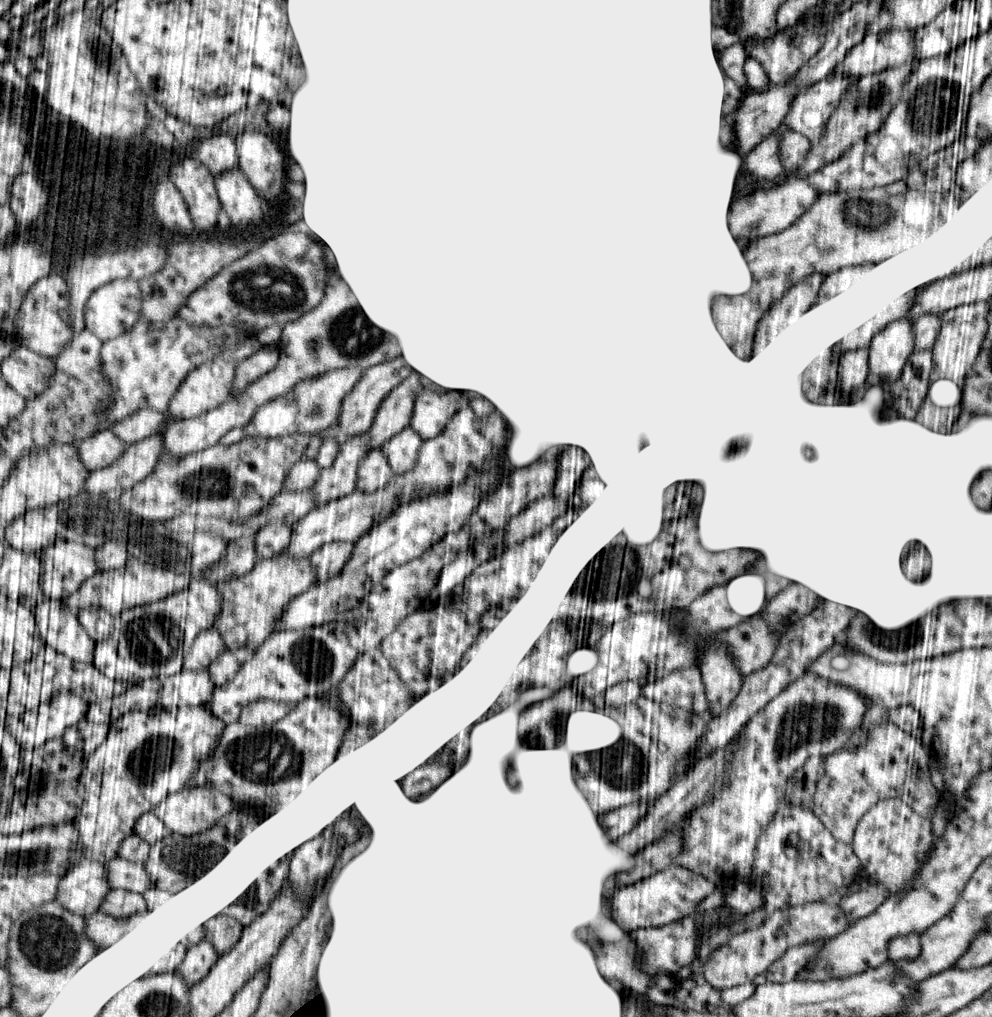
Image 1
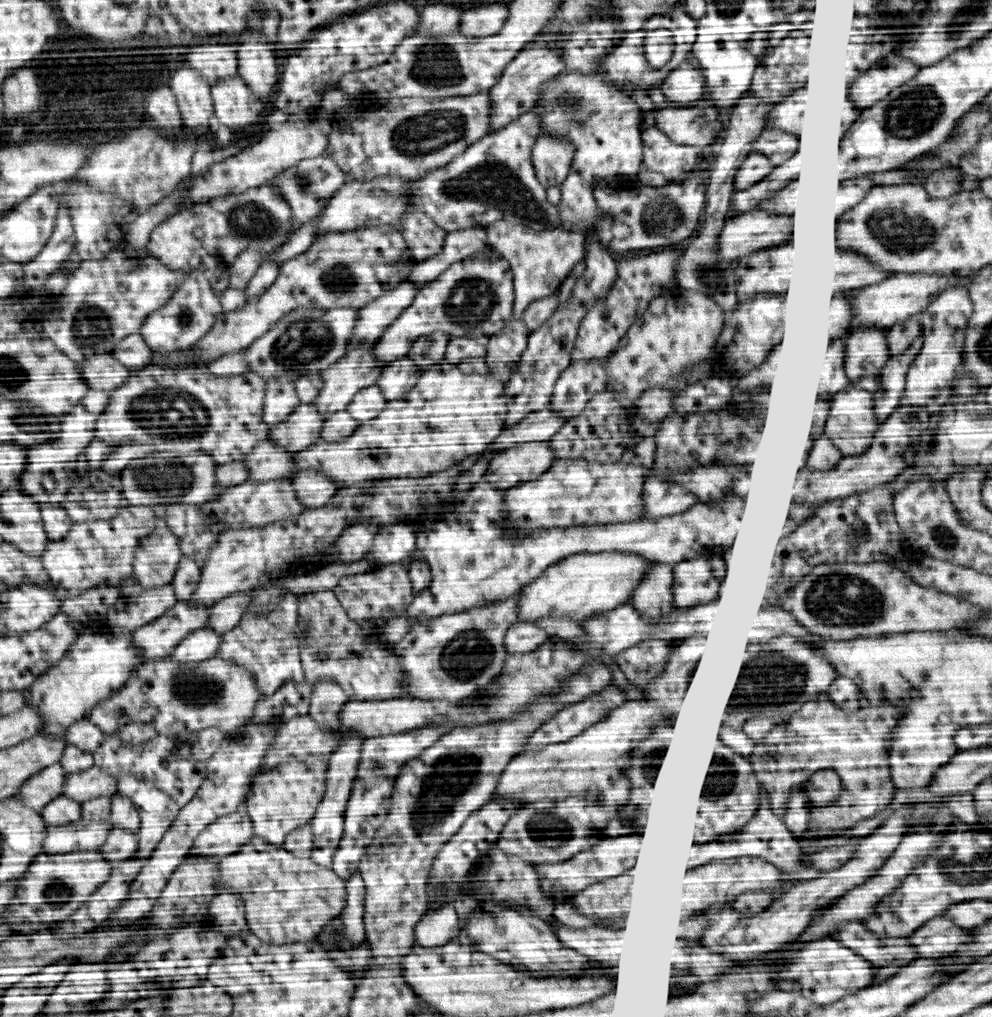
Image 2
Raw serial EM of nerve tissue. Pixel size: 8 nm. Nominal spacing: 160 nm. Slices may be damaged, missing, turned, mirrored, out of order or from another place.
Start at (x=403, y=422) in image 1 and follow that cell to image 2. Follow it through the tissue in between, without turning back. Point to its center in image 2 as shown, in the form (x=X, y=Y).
(x=473, y=299)

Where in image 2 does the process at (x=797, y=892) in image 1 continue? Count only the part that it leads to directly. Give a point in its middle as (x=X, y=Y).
(x=716, y=792)

